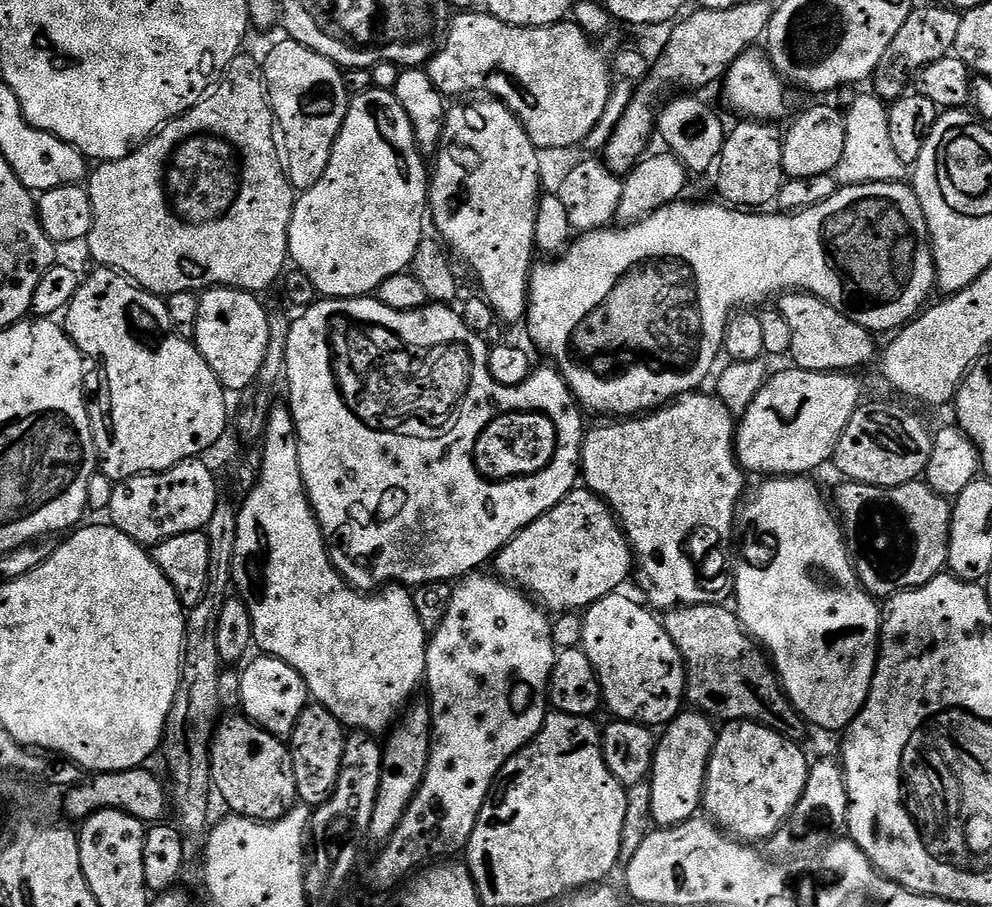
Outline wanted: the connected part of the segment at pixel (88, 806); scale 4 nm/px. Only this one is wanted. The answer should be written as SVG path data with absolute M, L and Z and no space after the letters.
M141 766L122 770L121 772L102 772L93 775L92 780L85 779L83 782L67 789L64 800L63 811L76 819L76 822L83 822L89 816L93 816L98 810L103 808L113 808L122 810L134 818L145 822L160 822L164 816L164 811L170 808L169 801L164 801L164 788L160 785L160 780L152 772L147 772L147 767Z

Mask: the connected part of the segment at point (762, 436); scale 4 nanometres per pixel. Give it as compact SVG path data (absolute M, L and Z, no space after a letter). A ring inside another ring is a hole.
M788 366L785 372L773 371L736 426L736 459L745 473L757 472L760 478L808 476L827 460L829 463L836 455L836 447L850 418L862 404L860 384L852 376L855 375L847 371L811 372L795 366Z

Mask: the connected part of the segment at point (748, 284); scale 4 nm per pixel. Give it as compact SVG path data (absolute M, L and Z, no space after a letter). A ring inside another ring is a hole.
M893 182L891 184L850 184L847 186L840 186L837 187L836 193L833 194L830 198L826 198L826 202L822 202L818 206L810 206L809 208L803 208L801 212L790 212L787 214L775 214L776 216L763 216L765 213L760 210L741 210L735 206L725 206L723 203L715 202L716 204L684 204L685 202L677 202L675 204L667 204L666 206L662 206L658 210L654 210L650 213L649 216L646 217L644 220L638 220L634 224L626 224L620 227L616 226L607 226L597 229L596 231L585 231L583 234L577 235L575 239L569 243L567 249L560 253L559 256L549 259L547 262L548 264L540 264L537 263L535 267L532 269L531 276L528 277L528 311L526 313L526 325L528 324L528 336L530 339L533 340L534 343L537 344L538 347L541 348L542 351L545 352L546 355L549 356L551 363L554 365L557 372L559 372L560 377L564 379L568 383L568 389L572 392L572 395L576 397L581 409L585 413L591 414L591 412L601 412L601 417L604 418L631 418L634 416L639 416L641 414L647 414L653 409L650 405L648 405L648 282L652 284L652 286L658 286L660 290L654 290L654 292L658 292L658 294L666 294L666 298L670 300L670 296L674 296L676 298L676 304L678 304L678 298L680 298L680 314L678 314L678 310L674 312L676 314L676 320L682 320L684 324L688 322L688 324L692 324L694 328L694 334L696 334L696 338L700 338L700 342L702 342L702 356L698 354L698 360L694 362L694 366L690 368L690 370L686 370L686 372L682 372L682 376L680 378L674 378L674 392L652 392L652 396L668 396L670 398L664 398L664 404L662 402L656 402L656 409L664 407L665 404L671 404L674 400L679 400L680 395L678 394L678 390L687 390L689 394L695 393L697 391L696 388L699 386L700 383L703 382L704 379L708 380L711 377L711 367L714 363L715 355L718 354L720 349L723 349L724 346L724 331L726 330L726 326L728 325L730 317L739 309L741 306L756 306L752 304L760 304L763 305L765 302L763 300L768 300L771 298L772 295L775 297L777 294L783 294L785 292L808 292L811 296L817 296L819 300L822 302L826 302L830 306L834 306L834 310L838 310L842 315L846 318L850 318L850 322L858 322L858 326L862 326L865 328L866 331L871 332L873 334L879 334L879 332L888 332L887 334L895 333L897 330L904 327L905 324L913 321L916 319L918 313L929 303L928 295L931 292L934 292L936 288L936 263L934 262L934 258L932 257L932 241L928 234L928 223L926 222L926 218L924 217L924 211L922 210L922 206L918 202L918 198L916 197L915 191L907 183L904 182Z

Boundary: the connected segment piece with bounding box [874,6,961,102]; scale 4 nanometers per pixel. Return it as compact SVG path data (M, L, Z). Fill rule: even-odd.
M948 6L945 8L913 7L906 22L902 22L902 30L894 34L894 42L890 42L882 62L876 68L875 95L885 102L898 100L905 95L920 69L925 68L930 62L938 62L938 58L949 55L955 49L960 18L961 13Z

